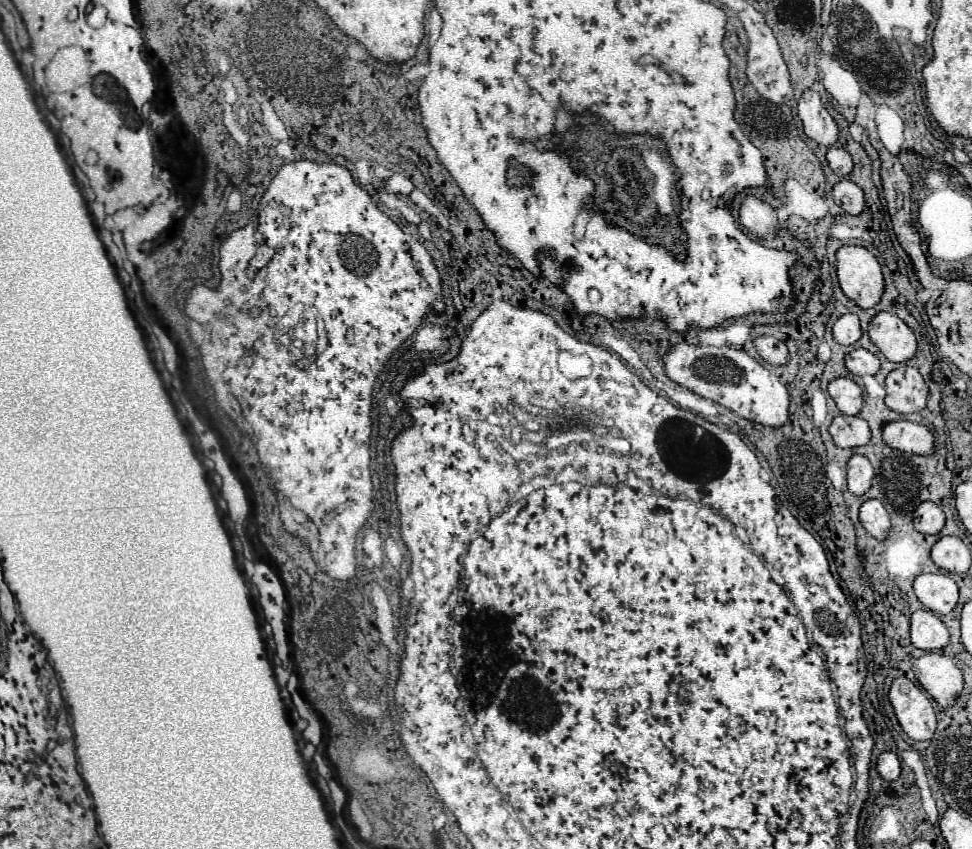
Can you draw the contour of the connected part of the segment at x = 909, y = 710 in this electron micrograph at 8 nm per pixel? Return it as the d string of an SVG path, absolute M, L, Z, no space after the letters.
M899 676L893 680L889 690L889 702L895 710L895 716L903 728L903 732L913 740L929 740L937 728L935 710L927 692Z

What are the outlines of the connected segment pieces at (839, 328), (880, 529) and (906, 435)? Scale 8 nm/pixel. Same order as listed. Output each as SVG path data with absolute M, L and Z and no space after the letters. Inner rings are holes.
M843 314L835 324L833 324L833 338L839 344L855 344L861 338L861 324L855 314Z
M865 500L859 508L861 526L877 540L883 540L891 528L889 514L879 500Z
M899 420L889 422L881 430L883 442L895 450L903 450L907 454L921 454L929 456L933 454L933 434L915 422Z

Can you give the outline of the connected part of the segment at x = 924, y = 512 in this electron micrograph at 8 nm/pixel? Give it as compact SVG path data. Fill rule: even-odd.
M921 502L913 514L913 524L921 534L939 534L945 526L945 514L937 504Z

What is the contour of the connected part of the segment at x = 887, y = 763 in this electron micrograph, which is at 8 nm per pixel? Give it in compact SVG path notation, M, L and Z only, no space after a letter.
M883 752L877 760L877 772L883 780L897 780L901 774L901 762L895 752Z

